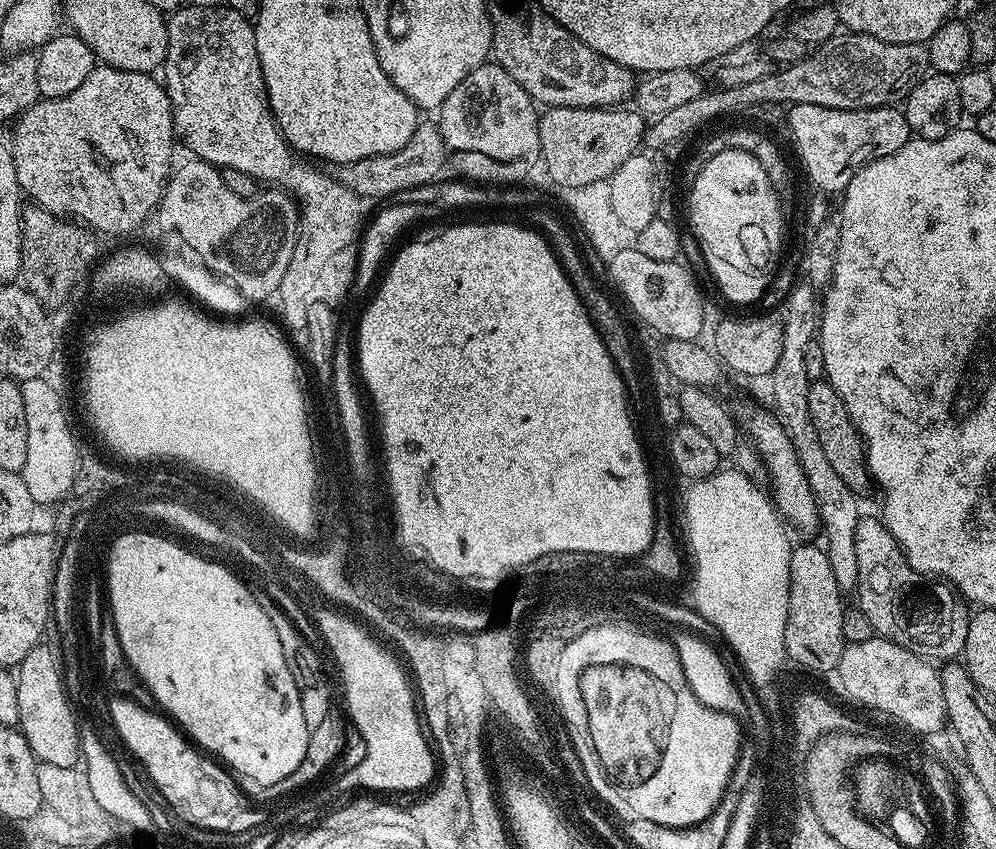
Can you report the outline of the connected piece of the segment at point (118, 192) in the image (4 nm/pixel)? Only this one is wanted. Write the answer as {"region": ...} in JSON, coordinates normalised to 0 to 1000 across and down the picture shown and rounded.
{"region":[[[97,78],[90,87],[90,92],[86,92],[86,97],[82,97],[82,101],[78,101],[78,106],[70,106],[70,111],[53,118],[41,115],[36,119],[34,125],[24,128],[16,138],[14,150],[16,152],[12,155],[12,165],[10,164],[14,200],[18,205],[21,227],[31,239],[50,247],[61,257],[79,261],[93,274],[101,276],[100,273],[105,273],[108,278],[124,278],[128,273],[135,272],[149,253],[152,256],[158,249],[161,232],[165,230],[166,216],[175,198],[175,192],[173,193],[175,157],[173,154],[173,121],[169,114],[169,106],[156,88],[147,85],[136,85],[135,82]]]}

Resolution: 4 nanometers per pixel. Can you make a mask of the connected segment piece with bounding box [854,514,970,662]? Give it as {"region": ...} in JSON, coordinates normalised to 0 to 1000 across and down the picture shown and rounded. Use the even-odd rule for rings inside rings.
{"region":[[[871,605],[864,607],[861,622],[857,624],[857,654],[861,656],[861,686],[857,702],[858,706],[863,706],[860,707],[861,715],[865,723],[869,723],[869,728],[873,728],[873,737],[879,748],[897,754],[902,761],[936,780],[956,780],[967,769],[974,727],[973,713],[961,701],[955,688],[937,687],[935,682],[917,671],[898,629],[894,629],[894,624],[888,618],[887,611],[880,609],[879,612]]]}

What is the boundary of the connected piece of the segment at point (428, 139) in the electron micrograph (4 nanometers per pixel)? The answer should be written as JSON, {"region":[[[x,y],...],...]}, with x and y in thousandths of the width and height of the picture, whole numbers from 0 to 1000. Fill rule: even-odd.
{"region":[[[422,144],[419,145],[416,158],[412,158],[412,167],[408,167],[404,177],[383,184],[359,186],[359,191],[326,192],[323,200],[331,210],[343,214],[343,219],[361,232],[362,237],[390,238],[401,232],[398,231],[401,226],[410,226],[413,221],[422,221],[425,217],[432,216],[445,200],[446,184],[448,185],[448,176],[441,150],[437,145]]]}

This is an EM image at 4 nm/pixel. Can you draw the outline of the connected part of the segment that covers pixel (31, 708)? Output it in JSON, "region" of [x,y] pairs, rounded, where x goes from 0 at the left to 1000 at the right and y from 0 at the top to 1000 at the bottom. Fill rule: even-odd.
{"region":[[[47,763],[26,770],[15,793],[18,813],[19,862],[30,874],[30,883],[40,900],[64,905],[74,903],[81,894],[80,856],[72,840],[73,828],[68,816],[60,814],[59,796]]]}

